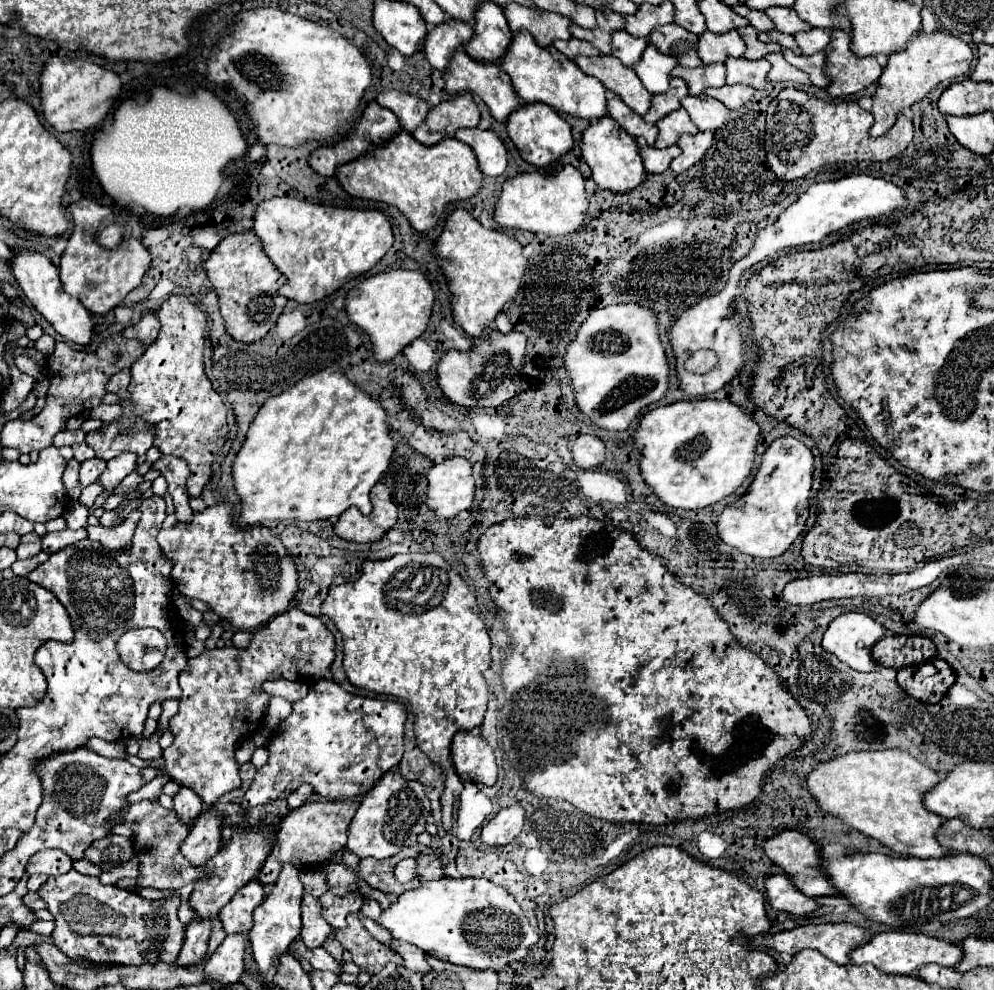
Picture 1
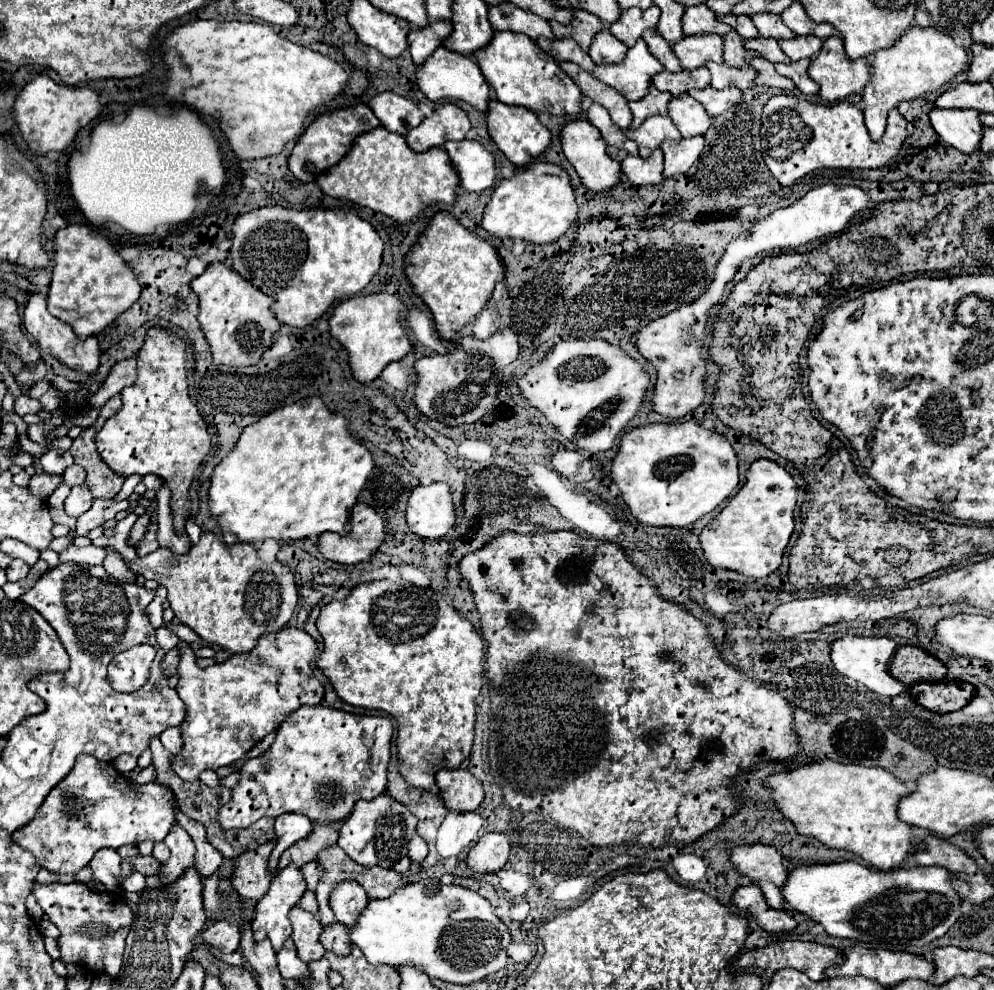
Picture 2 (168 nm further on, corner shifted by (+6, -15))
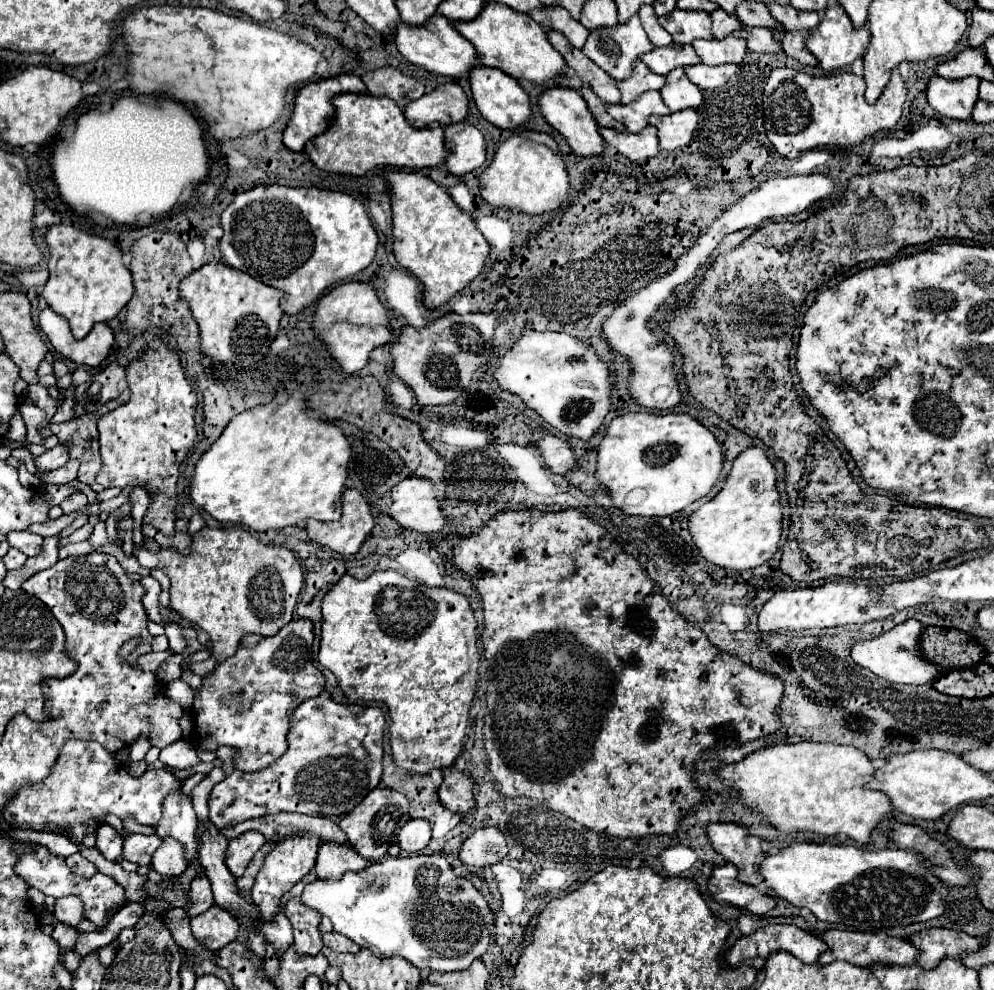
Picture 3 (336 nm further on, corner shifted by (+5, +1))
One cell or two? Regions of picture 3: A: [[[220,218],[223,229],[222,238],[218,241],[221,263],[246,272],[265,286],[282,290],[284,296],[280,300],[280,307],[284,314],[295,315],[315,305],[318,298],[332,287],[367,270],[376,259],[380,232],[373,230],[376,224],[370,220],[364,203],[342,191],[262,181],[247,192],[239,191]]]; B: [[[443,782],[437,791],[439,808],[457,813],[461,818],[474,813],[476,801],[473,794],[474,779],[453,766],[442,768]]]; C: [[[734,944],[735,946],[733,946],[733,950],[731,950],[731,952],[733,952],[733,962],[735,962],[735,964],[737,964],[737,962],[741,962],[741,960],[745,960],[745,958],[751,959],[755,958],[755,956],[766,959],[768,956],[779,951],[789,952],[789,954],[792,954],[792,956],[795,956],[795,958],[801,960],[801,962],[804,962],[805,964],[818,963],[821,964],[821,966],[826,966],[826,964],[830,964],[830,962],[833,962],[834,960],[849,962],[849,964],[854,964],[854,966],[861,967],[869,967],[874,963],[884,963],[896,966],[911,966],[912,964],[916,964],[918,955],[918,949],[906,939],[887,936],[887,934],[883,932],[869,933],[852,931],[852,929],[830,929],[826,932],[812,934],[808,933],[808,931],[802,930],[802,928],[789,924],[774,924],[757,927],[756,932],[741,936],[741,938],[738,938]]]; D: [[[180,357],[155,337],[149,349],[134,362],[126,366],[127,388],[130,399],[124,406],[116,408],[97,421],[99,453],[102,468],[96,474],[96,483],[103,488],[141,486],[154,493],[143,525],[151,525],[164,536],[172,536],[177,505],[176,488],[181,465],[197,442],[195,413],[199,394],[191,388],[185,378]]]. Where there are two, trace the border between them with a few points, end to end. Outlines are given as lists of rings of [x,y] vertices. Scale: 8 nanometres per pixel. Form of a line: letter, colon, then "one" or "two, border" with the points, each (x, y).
A: one
B: one
C: two, border (816, 935), (827, 946), (818, 956), (818, 962)
D: one

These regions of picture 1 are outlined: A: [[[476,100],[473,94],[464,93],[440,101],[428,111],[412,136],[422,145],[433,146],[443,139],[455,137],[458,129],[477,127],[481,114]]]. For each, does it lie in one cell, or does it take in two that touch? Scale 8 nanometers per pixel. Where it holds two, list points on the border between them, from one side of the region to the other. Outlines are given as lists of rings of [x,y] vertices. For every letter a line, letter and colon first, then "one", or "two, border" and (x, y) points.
A: one

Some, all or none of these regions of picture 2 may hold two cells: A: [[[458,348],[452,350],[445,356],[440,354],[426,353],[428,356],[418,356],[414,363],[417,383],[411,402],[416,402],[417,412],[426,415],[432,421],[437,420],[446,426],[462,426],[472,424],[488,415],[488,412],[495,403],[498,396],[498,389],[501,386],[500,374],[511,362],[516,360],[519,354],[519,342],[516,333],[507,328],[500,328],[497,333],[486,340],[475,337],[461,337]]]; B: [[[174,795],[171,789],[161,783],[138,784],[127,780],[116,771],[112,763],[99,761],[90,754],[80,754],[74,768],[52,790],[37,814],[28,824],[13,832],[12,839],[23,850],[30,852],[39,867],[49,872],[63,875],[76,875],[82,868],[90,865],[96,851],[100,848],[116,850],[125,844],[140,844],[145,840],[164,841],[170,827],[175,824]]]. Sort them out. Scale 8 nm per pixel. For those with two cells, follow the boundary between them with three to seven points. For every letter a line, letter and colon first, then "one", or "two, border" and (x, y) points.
A: one
B: one

